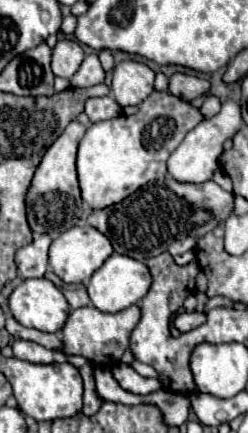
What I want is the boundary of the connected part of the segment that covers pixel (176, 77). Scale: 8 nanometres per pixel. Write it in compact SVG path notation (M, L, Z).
M182 72L172 74L168 80L170 80L168 90L174 96L180 96L184 100L194 100L200 94L206 94L210 90L210 82L208 80L198 78L198 76L190 76L190 74L182 74Z

